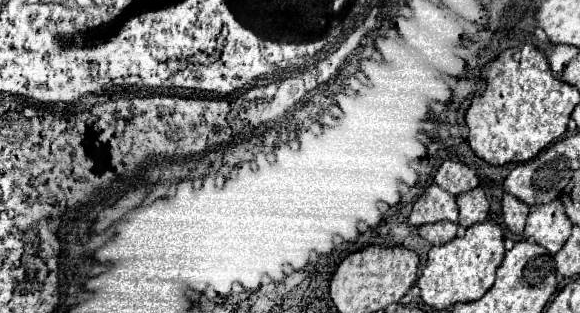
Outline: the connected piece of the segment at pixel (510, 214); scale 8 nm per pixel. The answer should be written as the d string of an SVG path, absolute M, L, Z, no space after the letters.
M504 195L504 199L502 199L502 217L504 217L506 227L512 233L516 233L516 235L522 235L524 233L524 225L526 225L528 211L530 209L522 201L518 201L516 197Z

